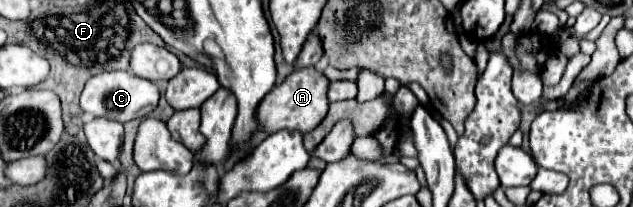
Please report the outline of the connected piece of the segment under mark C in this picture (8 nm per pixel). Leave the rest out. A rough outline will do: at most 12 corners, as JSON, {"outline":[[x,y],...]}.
{"outline":[[128,71],[88,79],[80,107],[126,123],[158,105],[156,83]]}

